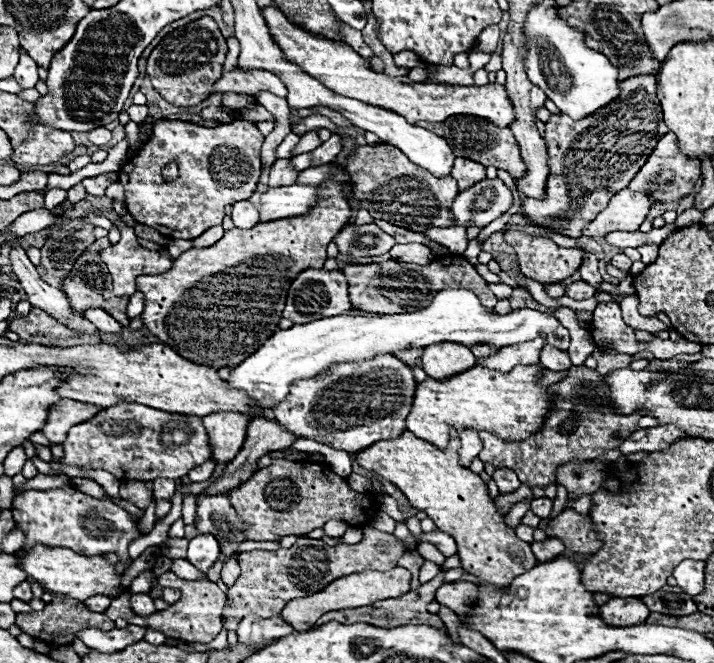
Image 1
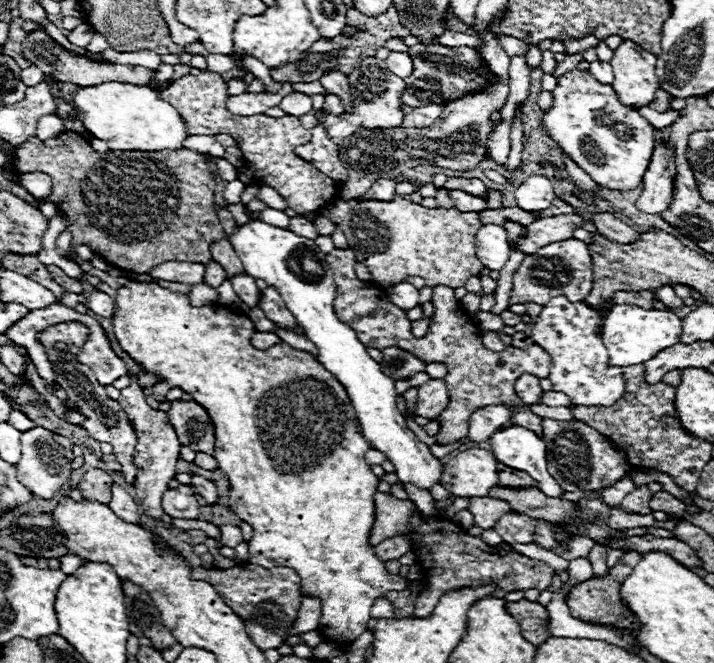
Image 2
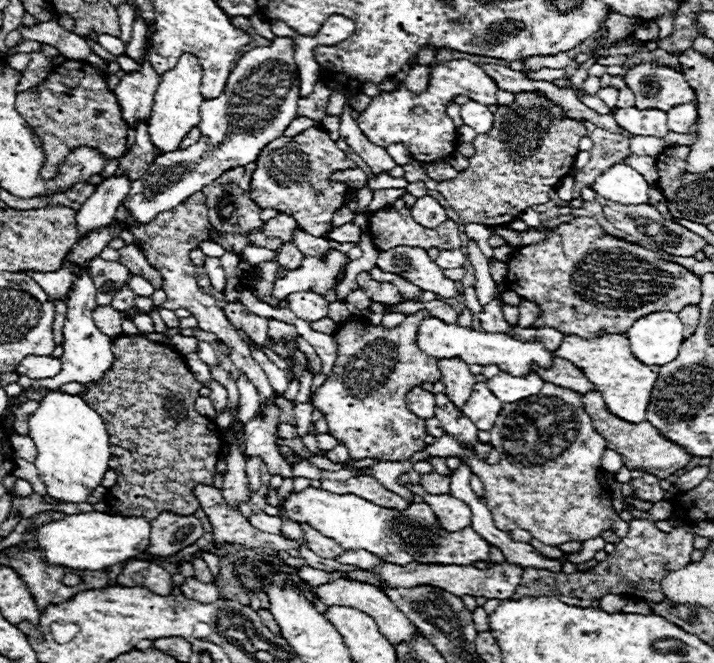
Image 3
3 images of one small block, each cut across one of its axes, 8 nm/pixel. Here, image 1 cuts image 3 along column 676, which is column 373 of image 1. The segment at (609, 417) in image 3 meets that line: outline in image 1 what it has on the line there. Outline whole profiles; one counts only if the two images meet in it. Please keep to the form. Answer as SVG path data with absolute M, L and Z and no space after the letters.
M406 430L396 440L382 440L354 456L362 468L374 470L382 478L394 482L414 508L426 512L442 532L454 536L466 572L504 588L514 576L528 572L536 564L536 558L530 544L518 540L514 530L504 524L504 516L496 510L480 476L460 466L458 450L460 436L456 430L450 430L450 444L446 450L438 450Z

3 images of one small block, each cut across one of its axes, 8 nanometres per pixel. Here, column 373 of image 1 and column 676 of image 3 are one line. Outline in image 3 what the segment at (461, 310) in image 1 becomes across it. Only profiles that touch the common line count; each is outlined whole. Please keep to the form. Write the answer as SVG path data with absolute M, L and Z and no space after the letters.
M652 312L636 320L626 332L630 350L646 366L664 366L676 360L684 342L684 324L674 312Z

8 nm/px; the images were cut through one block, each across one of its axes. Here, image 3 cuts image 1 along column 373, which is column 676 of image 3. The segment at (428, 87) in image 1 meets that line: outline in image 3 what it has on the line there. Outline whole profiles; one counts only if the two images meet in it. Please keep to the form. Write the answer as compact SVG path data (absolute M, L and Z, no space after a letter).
M654 62L630 66L624 74L624 82L634 92L636 106L642 110L662 108L666 112L678 104L694 102L696 98L680 72Z

